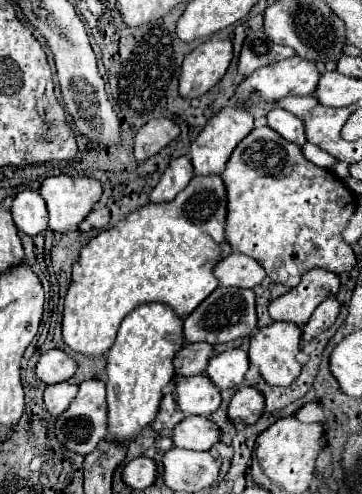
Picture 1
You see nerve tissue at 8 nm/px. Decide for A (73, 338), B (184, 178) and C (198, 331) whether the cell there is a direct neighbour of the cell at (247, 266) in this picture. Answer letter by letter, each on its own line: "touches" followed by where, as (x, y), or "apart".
A: touches (215, 265)
B: apart
C: touches (235, 287)

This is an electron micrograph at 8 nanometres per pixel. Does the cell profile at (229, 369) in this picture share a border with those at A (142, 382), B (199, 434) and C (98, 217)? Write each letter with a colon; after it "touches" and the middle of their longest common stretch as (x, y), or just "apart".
A: apart
B: apart
C: apart

